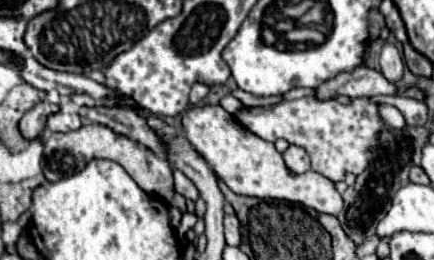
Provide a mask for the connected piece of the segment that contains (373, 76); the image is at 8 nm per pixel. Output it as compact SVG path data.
M363 65L355 69L355 73L341 73L339 77L325 81L315 91L315 97L319 101L327 101L339 95L347 95L355 99L355 97L371 97L371 95L395 95L395 93L397 89L393 83L389 83L379 71L373 71Z

